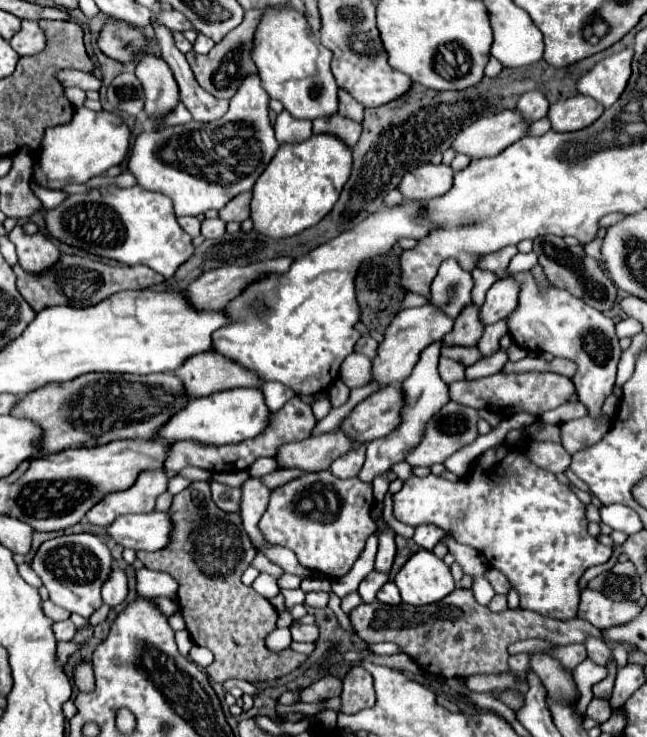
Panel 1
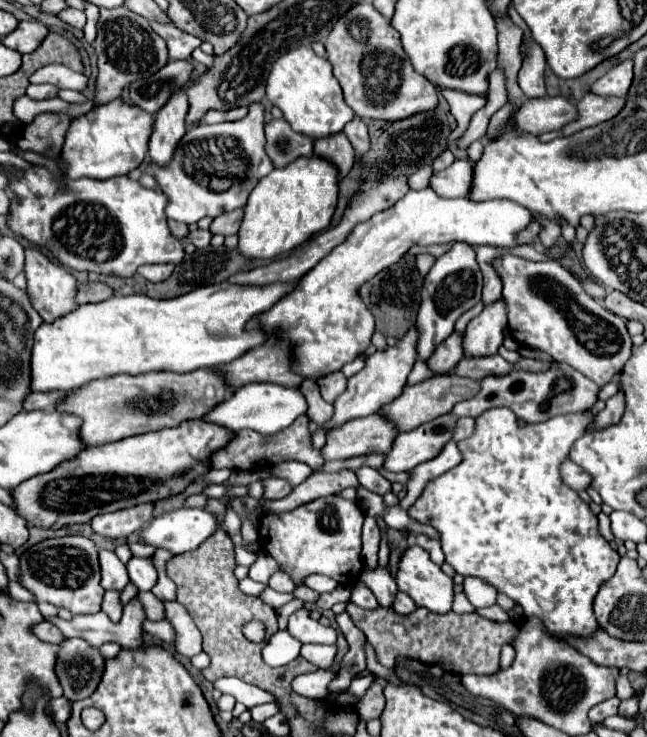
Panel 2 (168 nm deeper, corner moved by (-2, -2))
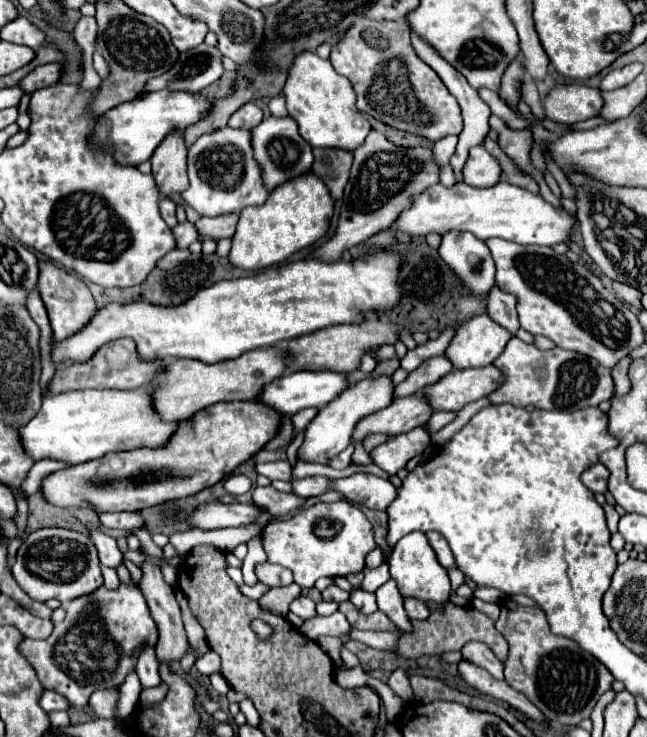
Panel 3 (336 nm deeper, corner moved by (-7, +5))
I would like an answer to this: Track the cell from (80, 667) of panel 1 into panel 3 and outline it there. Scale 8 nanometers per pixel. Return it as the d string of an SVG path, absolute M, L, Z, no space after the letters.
M121 582L115 590L107 590L105 586L101 586L99 590L95 590L95 594L85 594L83 598L71 600L65 606L65 612L65 620L53 628L49 638L39 642L33 642L29 638L21 640L19 654L23 654L23 658L27 658L27 662L35 668L43 688L63 694L63 698L67 698L69 706L73 708L87 708L89 696L95 690L115 688L125 682L127 674L135 670L135 658L139 658L139 650L143 650L143 646L157 644L157 624L151 618L147 602L135 582Z

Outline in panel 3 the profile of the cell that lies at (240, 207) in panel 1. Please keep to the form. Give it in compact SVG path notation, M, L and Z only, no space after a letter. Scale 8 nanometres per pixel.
M225 214L225 216L217 216L217 218L199 218L195 222L195 228L203 234L203 238L199 238L199 240L203 242L207 238L211 238L211 240L231 238L235 234L237 218L239 218L239 214Z

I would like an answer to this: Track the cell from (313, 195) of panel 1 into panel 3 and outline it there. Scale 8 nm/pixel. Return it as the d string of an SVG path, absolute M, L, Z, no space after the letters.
M311 172L277 186L263 206L245 208L239 216L237 232L233 234L233 246L229 252L229 262L243 270L265 270L273 264L285 262L295 252L313 246L323 238L331 226L333 198L327 186Z

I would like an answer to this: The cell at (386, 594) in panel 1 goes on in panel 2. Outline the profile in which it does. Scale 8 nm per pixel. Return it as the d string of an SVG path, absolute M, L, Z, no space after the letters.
M396 591L396 599L394 599L392 609L394 609L396 613L400 613L400 615L408 615L408 613L412 613L412 611L416 609L416 603L414 603L406 593Z

